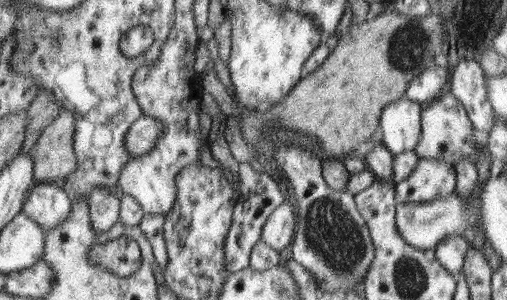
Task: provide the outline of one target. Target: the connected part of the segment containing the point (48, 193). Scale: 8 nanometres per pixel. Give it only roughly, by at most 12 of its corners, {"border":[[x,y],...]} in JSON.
{"border":[[55,183],[34,184],[22,211],[55,229],[71,214],[71,198]]}

